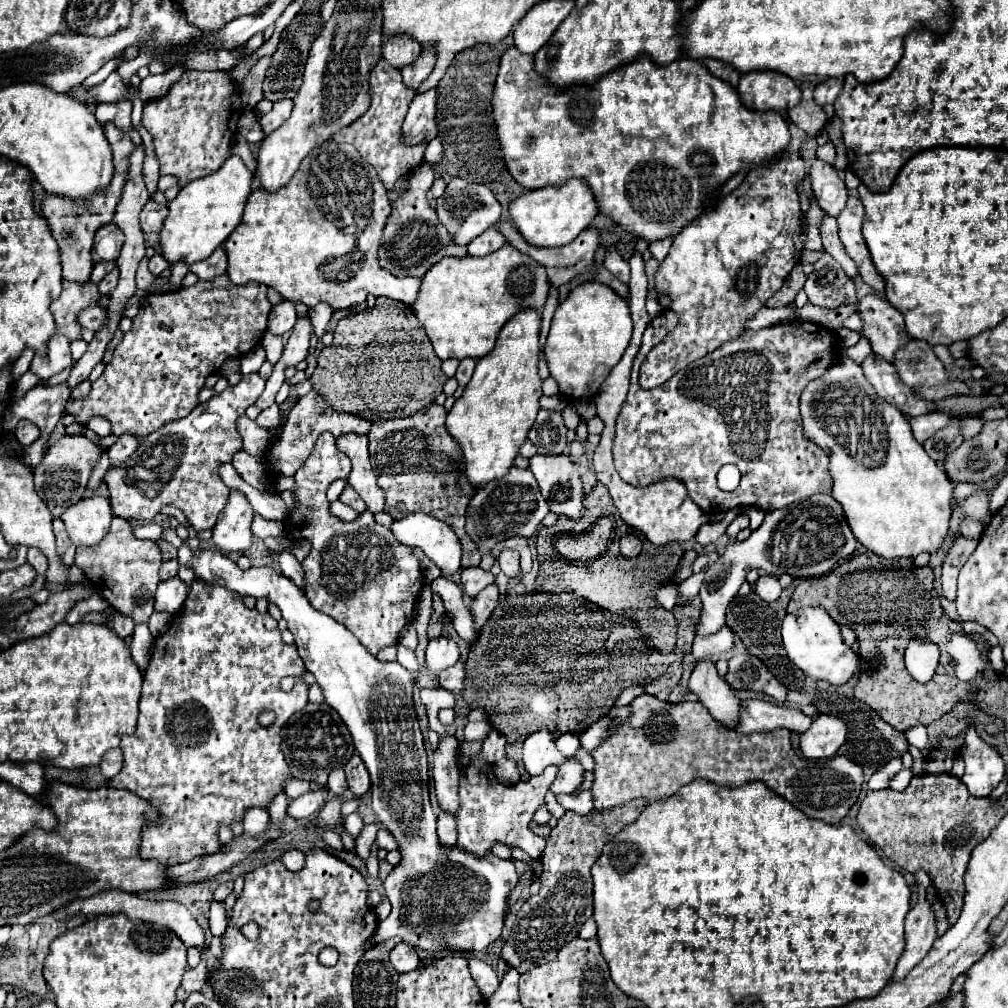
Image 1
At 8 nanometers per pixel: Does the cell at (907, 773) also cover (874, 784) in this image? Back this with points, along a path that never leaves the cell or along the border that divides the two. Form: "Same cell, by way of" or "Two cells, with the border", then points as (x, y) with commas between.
Two cells, with the border (890, 789), (890, 783), (892, 782), (892, 779), (902, 770), (902, 767), (904, 767)

